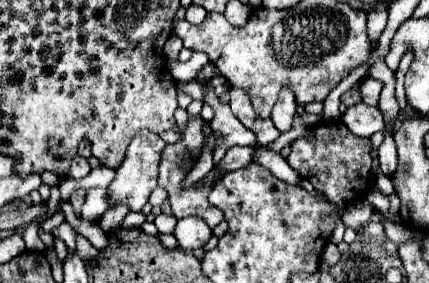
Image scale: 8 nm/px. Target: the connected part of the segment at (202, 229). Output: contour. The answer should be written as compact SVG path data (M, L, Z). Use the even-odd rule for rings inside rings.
M189 216L189 218L183 218L177 222L175 226L175 238L179 242L179 248L181 250L197 250L197 248L203 248L209 238L211 238L211 228L197 216Z

